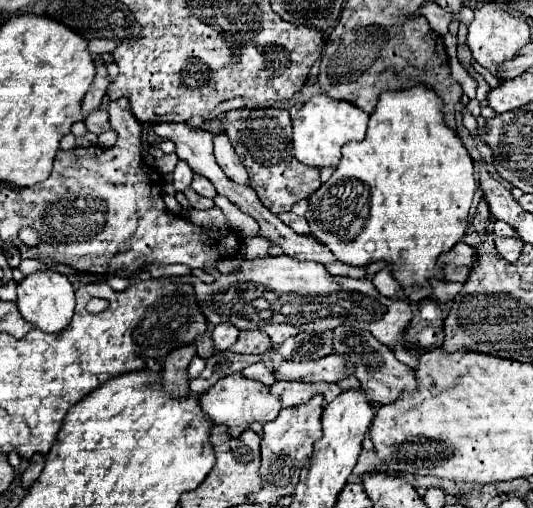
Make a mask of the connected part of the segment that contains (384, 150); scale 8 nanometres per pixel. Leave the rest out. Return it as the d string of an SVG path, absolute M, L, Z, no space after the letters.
M413 87L411 91L387 91L381 95L375 113L369 119L369 129L367 129L367 137L361 143L347 143L343 147L343 157L341 163L337 165L335 173L331 175L331 179L327 183L323 183L309 199L309 209L305 213L305 219L309 223L309 235L315 237L319 243L323 243L325 247L329 247L329 251L337 257L337 261L349 265L349 267L367 267L373 261L385 261L387 267L391 269L391 275L397 279L397 283L401 287L405 287L405 297L411 303L419 303L421 299L435 299L433 293L411 293L415 291L415 287L427 287L431 283L431 279L437 281L445 281L443 277L443 267L437 263L439 255L447 253L453 245L457 245L463 235L467 233L469 227L469 207L473 201L473 193L475 193L475 165L471 155L467 153L467 149L463 147L461 139L457 137L457 133L453 129L449 129L443 121L443 113L441 113L441 101L435 93L427 91L425 87Z

